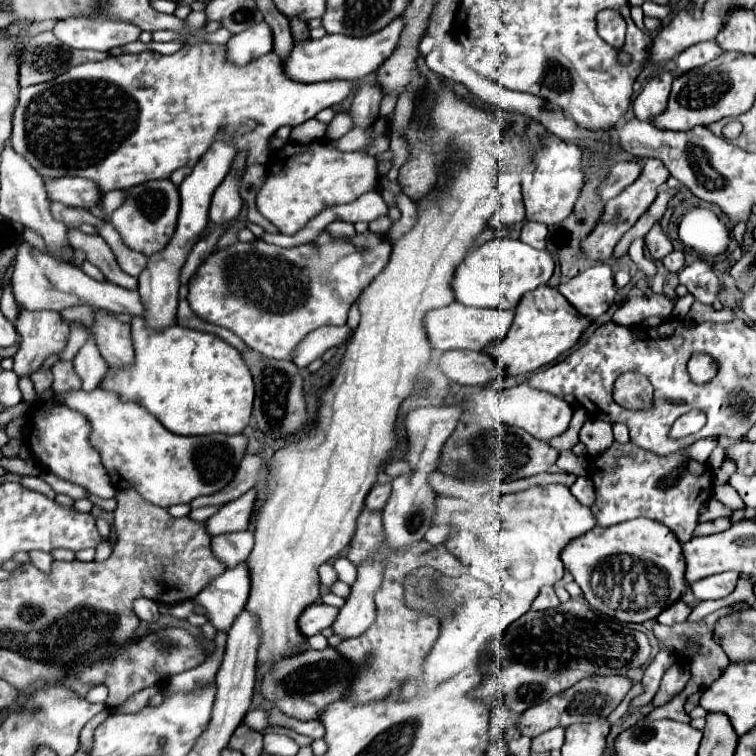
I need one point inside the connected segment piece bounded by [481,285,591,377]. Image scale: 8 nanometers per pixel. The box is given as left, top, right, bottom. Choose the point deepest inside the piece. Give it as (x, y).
(545, 325)

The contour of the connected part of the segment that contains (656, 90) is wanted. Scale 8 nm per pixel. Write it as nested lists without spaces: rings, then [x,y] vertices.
[[[663,71],[643,87],[643,91],[633,101],[633,111],[635,111],[637,119],[647,121],[649,117],[653,117],[665,109],[673,79],[675,79],[675,75],[671,71]]]

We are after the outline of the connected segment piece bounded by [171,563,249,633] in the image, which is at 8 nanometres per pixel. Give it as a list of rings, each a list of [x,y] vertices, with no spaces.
[[[245,563],[237,565],[237,569],[225,571],[217,579],[213,579],[197,597],[187,599],[171,607],[173,617],[189,617],[195,613],[195,607],[205,609],[207,621],[217,631],[229,631],[237,615],[243,611],[249,597],[249,571]]]

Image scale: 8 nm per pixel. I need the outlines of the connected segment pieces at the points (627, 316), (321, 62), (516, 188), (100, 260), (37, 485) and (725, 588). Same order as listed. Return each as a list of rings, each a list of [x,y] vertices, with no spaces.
[[[649,293],[641,297],[629,297],[619,309],[613,313],[613,321],[617,325],[633,327],[643,323],[645,317],[657,315],[661,319],[669,319],[673,313],[673,301],[665,293]]]
[[[397,17],[385,29],[369,37],[345,37],[345,35],[325,35],[323,39],[297,41],[293,51],[283,59],[283,73],[299,83],[317,83],[333,79],[363,79],[379,69],[379,65],[391,57],[399,45],[401,31],[405,27],[405,17]]]
[[[513,185],[511,189],[507,189],[503,193],[499,219],[501,219],[501,223],[505,227],[525,221],[525,207],[523,207],[523,199],[521,199],[521,185]]]
[[[71,229],[69,231],[69,243],[71,243],[73,249],[83,249],[87,253],[87,261],[97,265],[101,269],[101,273],[107,277],[107,281],[111,281],[115,285],[121,285],[123,289],[129,289],[129,291],[135,291],[139,287],[137,277],[127,275],[117,265],[113,251],[103,241],[103,237],[99,237],[99,235],[85,235],[79,229]]]
[[[21,477],[21,481],[19,481],[25,489],[31,489],[31,491],[39,491],[39,493],[43,493],[45,497],[49,497],[49,499],[55,499],[55,491],[41,479],[41,477]]]
[[[719,573],[713,577],[705,577],[703,581],[695,581],[691,585],[693,595],[703,601],[703,599],[721,599],[733,593],[735,583],[737,583],[737,573]]]

